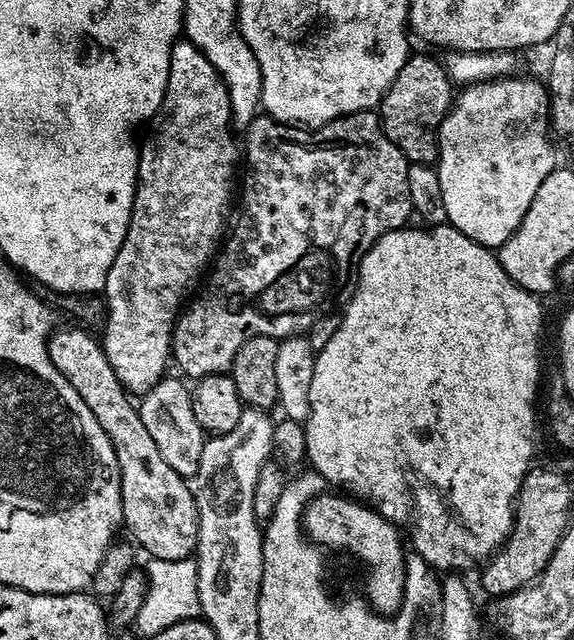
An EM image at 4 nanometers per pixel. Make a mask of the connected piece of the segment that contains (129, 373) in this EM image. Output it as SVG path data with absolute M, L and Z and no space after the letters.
M189 41L175 42L170 51L168 85L162 96L162 108L149 124L146 140L140 143L138 188L128 233L124 245L120 245L120 253L116 253L116 261L112 261L112 269L108 269L104 288L106 332L100 335L102 349L116 377L135 396L141 397L151 391L167 374L166 362L169 364L172 359L174 324L178 322L183 306L182 294L198 278L203 278L219 250L226 210L230 207L230 198L236 195L234 162L240 159L239 148L238 151L234 148L234 139L230 136L230 127L228 89L220 73L216 73L212 61L208 61L196 45Z

